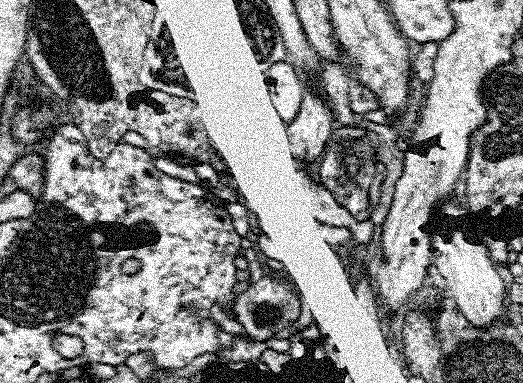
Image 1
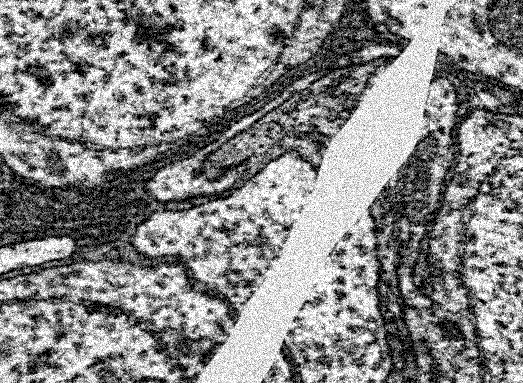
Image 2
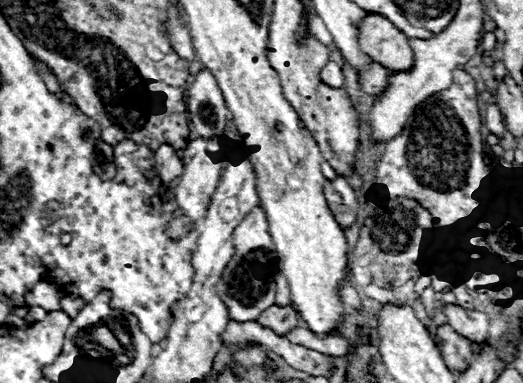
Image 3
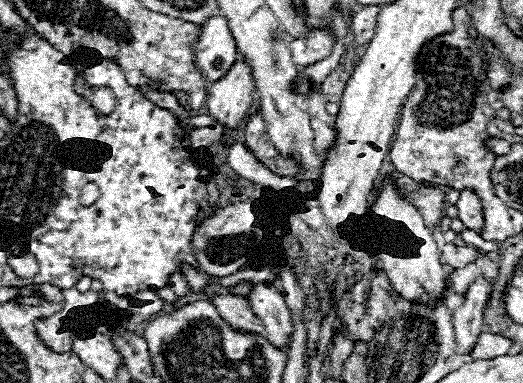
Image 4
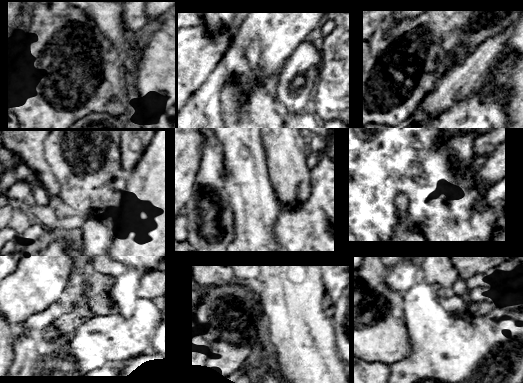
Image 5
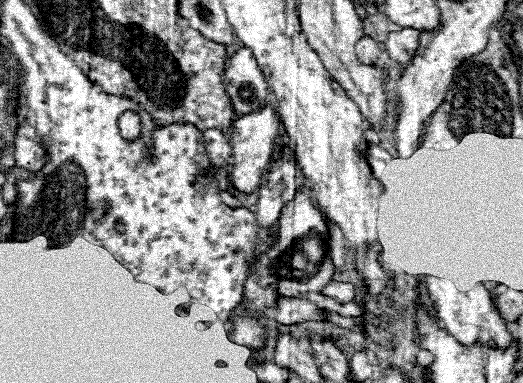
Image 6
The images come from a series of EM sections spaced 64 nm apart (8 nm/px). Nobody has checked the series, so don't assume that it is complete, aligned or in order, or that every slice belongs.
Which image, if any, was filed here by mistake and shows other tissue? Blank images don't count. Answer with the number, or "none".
2

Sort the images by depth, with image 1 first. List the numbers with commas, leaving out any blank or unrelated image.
1, 4, 6, 3, 5

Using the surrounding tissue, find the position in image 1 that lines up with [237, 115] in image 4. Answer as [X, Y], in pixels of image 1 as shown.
[314, 159]

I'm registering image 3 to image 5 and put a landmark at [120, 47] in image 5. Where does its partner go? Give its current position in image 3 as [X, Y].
[394, 122]

